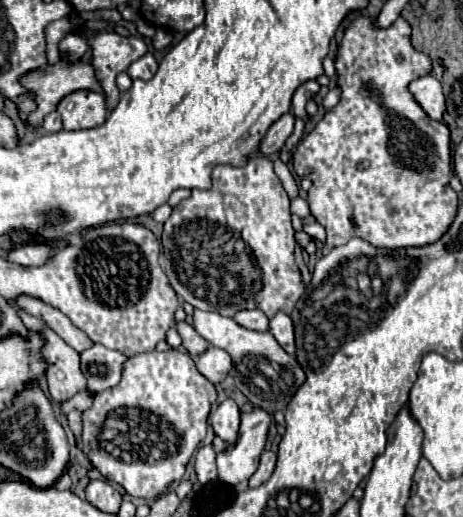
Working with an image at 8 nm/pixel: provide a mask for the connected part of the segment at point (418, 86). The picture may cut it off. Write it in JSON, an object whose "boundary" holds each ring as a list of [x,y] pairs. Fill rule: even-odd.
{"boundary":[[[423,75],[409,83],[409,91],[413,93],[415,101],[423,107],[423,111],[435,119],[441,121],[445,113],[445,97],[441,91],[441,83],[433,75]]]}

